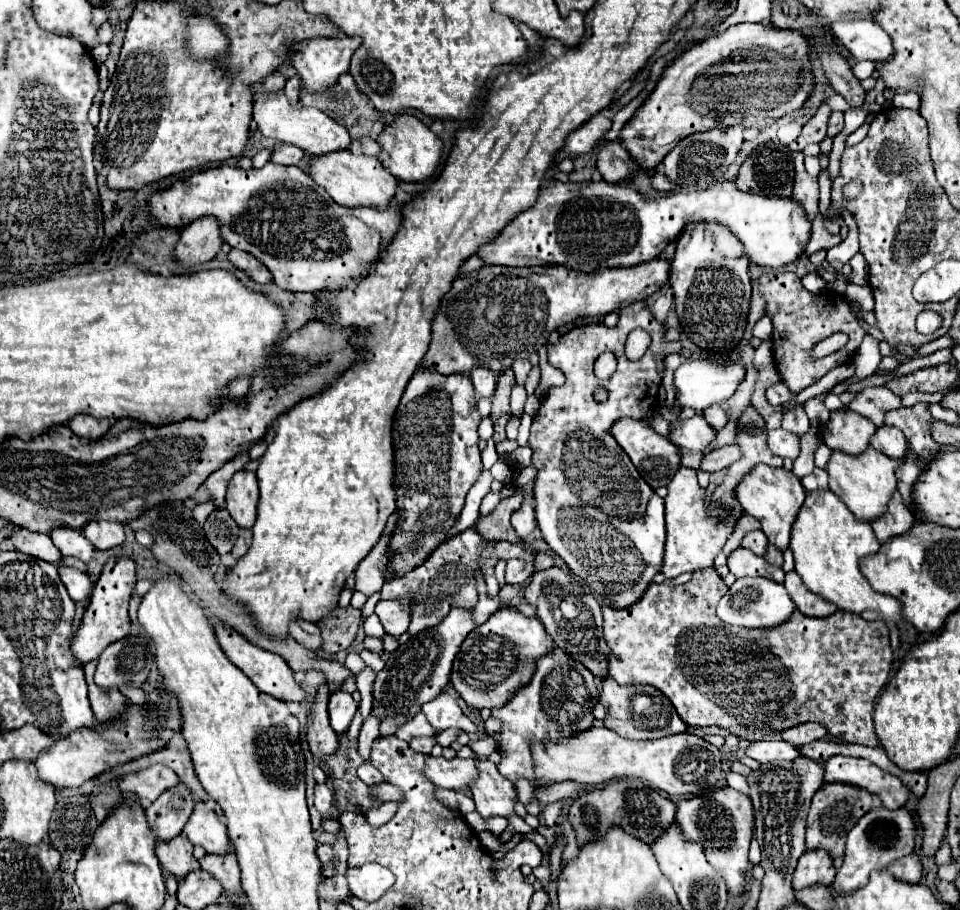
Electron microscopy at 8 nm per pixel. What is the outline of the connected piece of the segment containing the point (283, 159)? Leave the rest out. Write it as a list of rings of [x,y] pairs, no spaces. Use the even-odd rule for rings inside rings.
[[[282,144],[274,148],[274,154],[272,154],[272,162],[276,164],[298,164],[302,158],[304,158],[304,150],[292,144]]]

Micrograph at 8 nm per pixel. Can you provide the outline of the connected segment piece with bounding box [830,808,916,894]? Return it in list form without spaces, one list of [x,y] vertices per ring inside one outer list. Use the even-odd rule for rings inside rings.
[[[874,808],[868,814],[864,814],[856,826],[848,832],[846,850],[844,850],[844,864],[838,868],[836,878],[832,882],[832,890],[838,894],[850,894],[852,890],[862,888],[868,884],[872,870],[886,870],[892,862],[900,860],[902,856],[912,854],[914,850],[914,820],[912,814],[906,808],[898,810],[886,810],[886,808]]]

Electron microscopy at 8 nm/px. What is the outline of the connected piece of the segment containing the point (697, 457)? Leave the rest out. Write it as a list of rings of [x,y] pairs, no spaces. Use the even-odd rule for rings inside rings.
[[[680,450],[680,458],[682,458],[682,466],[686,466],[686,468],[692,468],[692,470],[698,470],[700,468],[700,460],[702,460],[702,454],[700,452]]]

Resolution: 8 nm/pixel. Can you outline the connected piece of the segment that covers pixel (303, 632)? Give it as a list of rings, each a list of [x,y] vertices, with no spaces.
[[[296,618],[296,622],[292,622],[290,626],[292,630],[292,638],[302,644],[308,650],[318,650],[322,646],[320,640],[320,628],[316,624],[308,624],[308,622],[300,622],[300,618]]]

